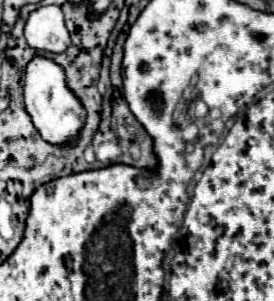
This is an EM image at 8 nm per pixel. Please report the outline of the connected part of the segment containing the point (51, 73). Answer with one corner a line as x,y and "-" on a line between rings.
36,55
28,63
26,79
24,79
24,99
26,99
26,111
32,117
34,127
48,143
60,145
74,141
78,137
78,131
84,127
86,111
80,105
80,101
74,97
74,93
66,87
64,69
58,67
52,59

